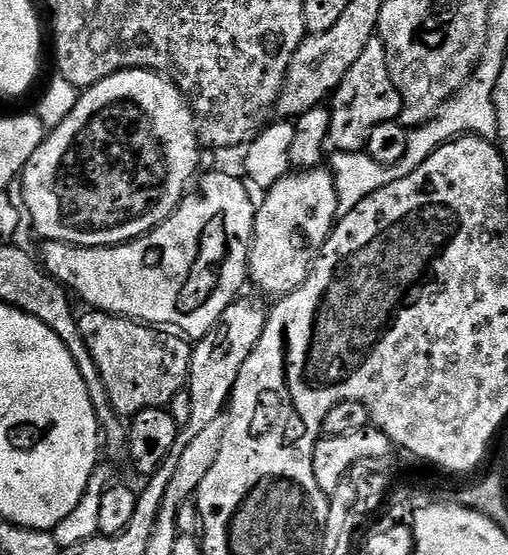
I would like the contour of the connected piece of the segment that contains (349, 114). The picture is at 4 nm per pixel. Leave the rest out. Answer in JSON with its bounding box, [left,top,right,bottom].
[329,37,401,152]

